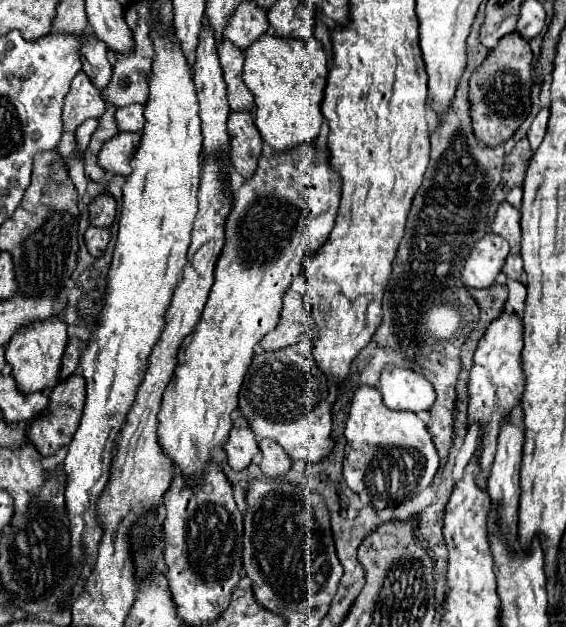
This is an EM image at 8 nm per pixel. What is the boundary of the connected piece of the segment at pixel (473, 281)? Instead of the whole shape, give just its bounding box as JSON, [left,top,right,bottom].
[461,233,509,287]

